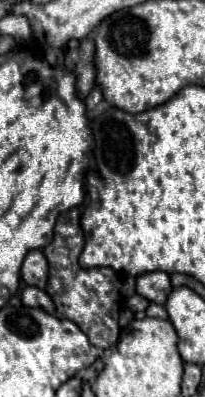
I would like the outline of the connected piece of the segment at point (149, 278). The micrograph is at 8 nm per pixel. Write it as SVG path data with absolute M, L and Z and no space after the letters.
M153 271L153 273L143 273L137 277L137 293L143 295L145 299L163 305L173 291L171 287L171 277L163 271Z

